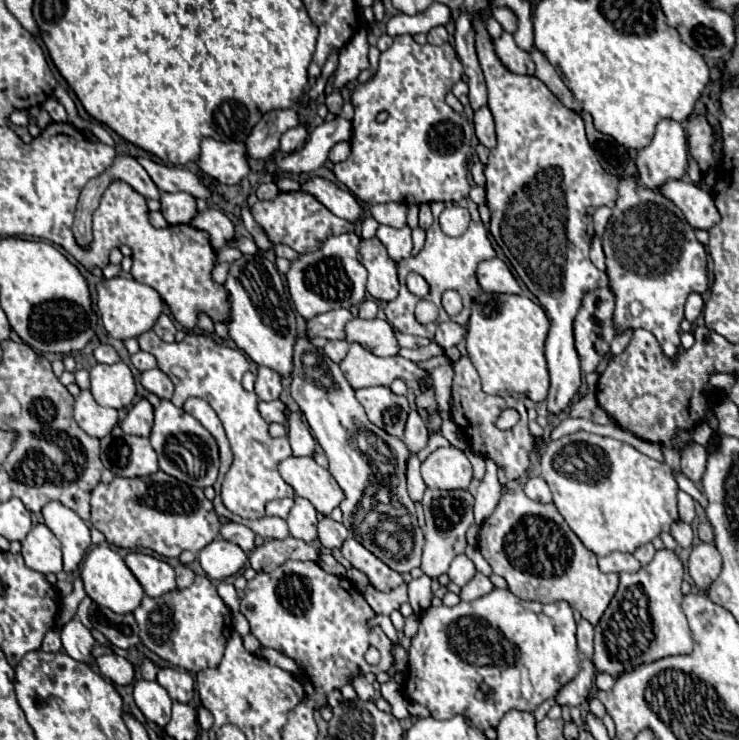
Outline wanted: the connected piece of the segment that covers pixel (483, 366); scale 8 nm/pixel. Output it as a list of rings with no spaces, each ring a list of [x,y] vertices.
[[[490,292],[478,294],[468,320],[466,350],[482,378],[486,394],[514,397],[523,394],[534,402],[542,402],[548,396],[548,368],[544,358],[548,328],[550,320],[544,310],[526,296]]]

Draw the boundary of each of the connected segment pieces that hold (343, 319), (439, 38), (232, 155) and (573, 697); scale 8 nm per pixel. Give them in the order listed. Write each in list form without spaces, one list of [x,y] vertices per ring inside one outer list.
[[[330,310],[324,314],[314,316],[306,322],[306,336],[324,336],[328,340],[342,340],[344,338],[344,324],[352,318],[350,310]]]
[[[436,26],[428,32],[428,42],[430,44],[444,44],[448,40],[448,32],[444,26]]]
[[[214,138],[202,140],[198,168],[222,184],[238,184],[250,172],[244,144],[218,142]]]
[[[590,658],[582,660],[582,670],[578,672],[578,676],[574,680],[570,680],[568,684],[564,684],[558,694],[556,694],[556,702],[560,706],[580,706],[586,702],[588,694],[590,694],[590,686],[594,680],[594,664]]]

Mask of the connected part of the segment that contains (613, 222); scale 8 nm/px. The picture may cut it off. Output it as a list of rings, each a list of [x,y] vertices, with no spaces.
[[[634,178],[620,180],[618,200],[602,236],[606,254],[606,274],[616,296],[614,328],[616,334],[644,328],[652,332],[670,362],[680,350],[680,322],[688,294],[708,290],[706,248],[696,240],[684,214],[658,190],[642,186]]]

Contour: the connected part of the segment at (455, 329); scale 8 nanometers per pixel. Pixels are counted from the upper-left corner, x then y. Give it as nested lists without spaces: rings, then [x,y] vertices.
[[[440,322],[438,324],[438,330],[436,330],[436,336],[434,336],[434,342],[446,350],[450,346],[456,346],[462,338],[466,336],[466,328],[456,324],[456,322]]]

